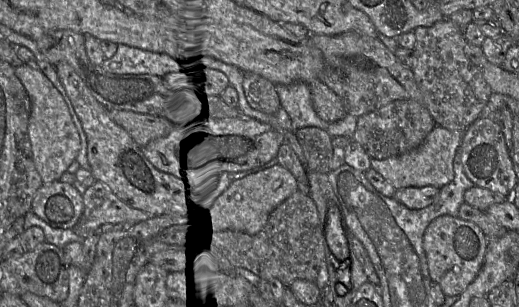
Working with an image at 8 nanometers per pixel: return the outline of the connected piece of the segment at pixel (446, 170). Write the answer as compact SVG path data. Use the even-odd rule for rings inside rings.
M436 126L420 146L405 154L383 160L370 160L371 169L379 173L395 190L407 187L434 186L441 189L454 179L453 161L461 147L463 133Z

